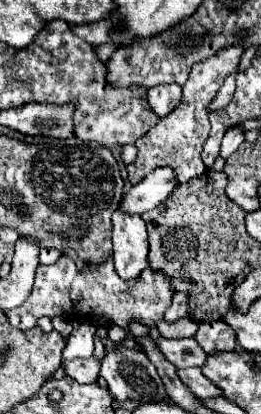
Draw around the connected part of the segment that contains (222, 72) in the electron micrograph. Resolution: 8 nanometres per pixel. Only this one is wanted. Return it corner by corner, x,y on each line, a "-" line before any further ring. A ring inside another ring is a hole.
229,47
229,49
221,49
215,57
209,57
207,61
203,61
203,67
193,67
191,75
187,79
187,83
183,85
183,99
181,103
167,115
161,117
157,121
155,127
151,127
135,145
139,149
137,161
127,165
127,173
129,173
129,181
131,185
137,185
147,173
155,171
157,167
173,167
177,169
177,181
179,183
187,183
193,177
199,177
205,173
205,165
201,161
201,149
203,143
209,135
209,111
207,105
213,101
213,97
217,95
217,91
223,85
223,79
233,73
241,61
243,49
241,47

